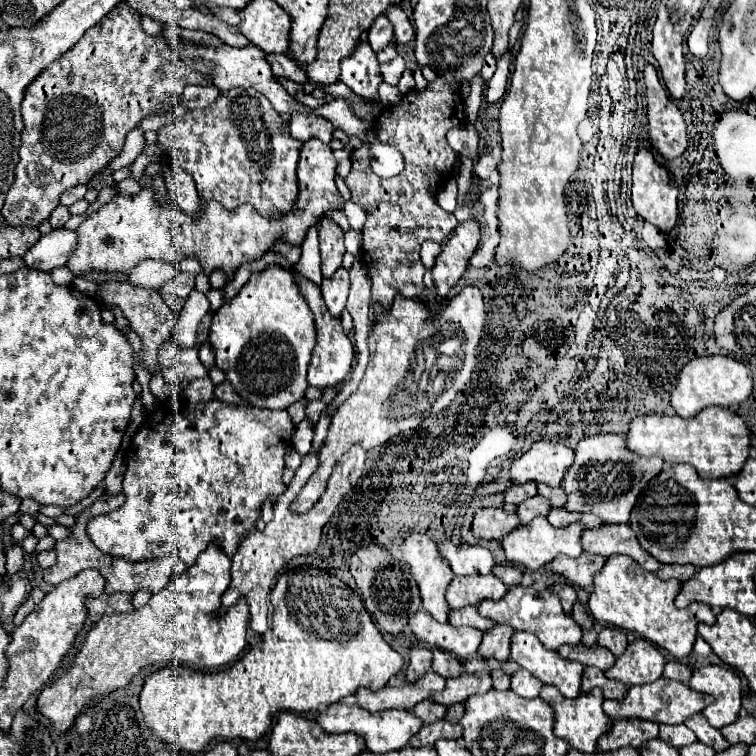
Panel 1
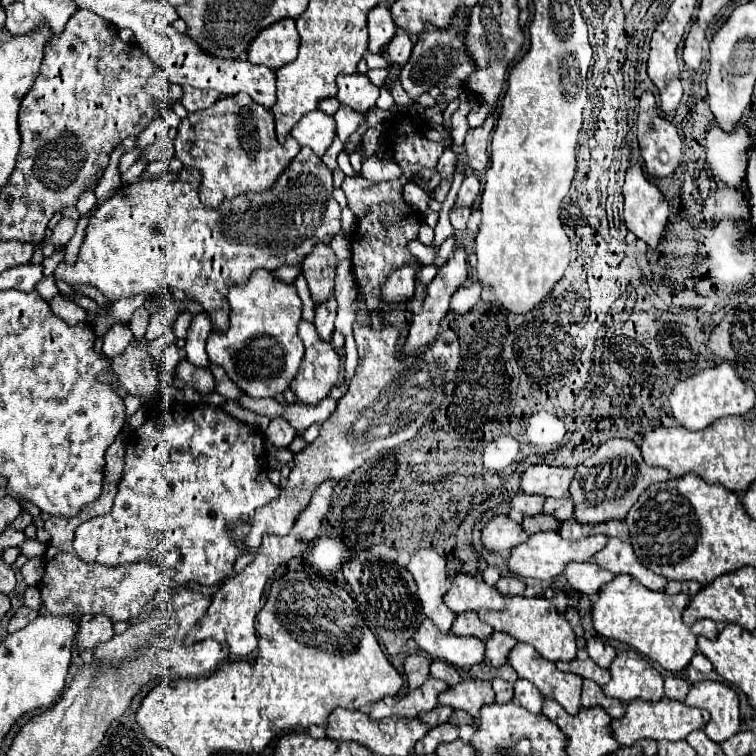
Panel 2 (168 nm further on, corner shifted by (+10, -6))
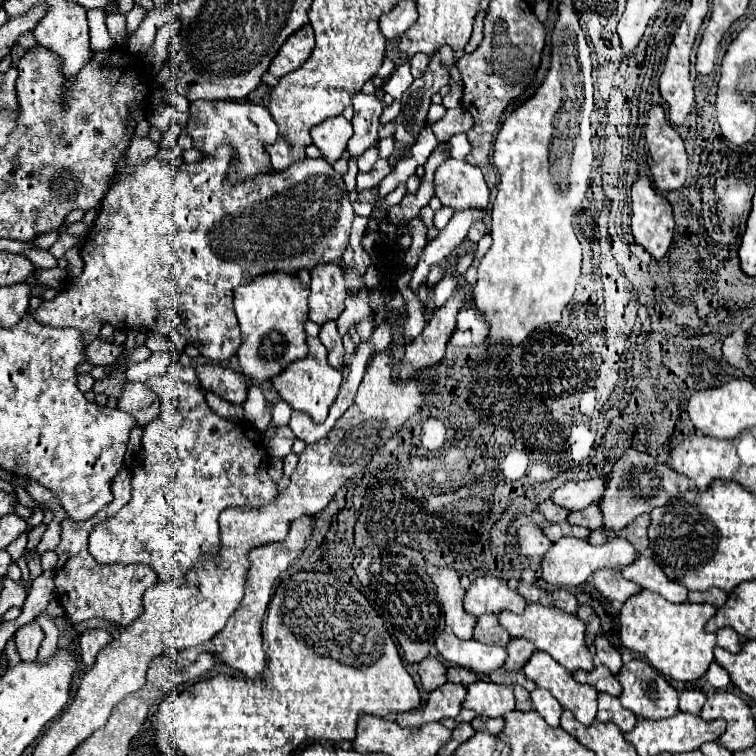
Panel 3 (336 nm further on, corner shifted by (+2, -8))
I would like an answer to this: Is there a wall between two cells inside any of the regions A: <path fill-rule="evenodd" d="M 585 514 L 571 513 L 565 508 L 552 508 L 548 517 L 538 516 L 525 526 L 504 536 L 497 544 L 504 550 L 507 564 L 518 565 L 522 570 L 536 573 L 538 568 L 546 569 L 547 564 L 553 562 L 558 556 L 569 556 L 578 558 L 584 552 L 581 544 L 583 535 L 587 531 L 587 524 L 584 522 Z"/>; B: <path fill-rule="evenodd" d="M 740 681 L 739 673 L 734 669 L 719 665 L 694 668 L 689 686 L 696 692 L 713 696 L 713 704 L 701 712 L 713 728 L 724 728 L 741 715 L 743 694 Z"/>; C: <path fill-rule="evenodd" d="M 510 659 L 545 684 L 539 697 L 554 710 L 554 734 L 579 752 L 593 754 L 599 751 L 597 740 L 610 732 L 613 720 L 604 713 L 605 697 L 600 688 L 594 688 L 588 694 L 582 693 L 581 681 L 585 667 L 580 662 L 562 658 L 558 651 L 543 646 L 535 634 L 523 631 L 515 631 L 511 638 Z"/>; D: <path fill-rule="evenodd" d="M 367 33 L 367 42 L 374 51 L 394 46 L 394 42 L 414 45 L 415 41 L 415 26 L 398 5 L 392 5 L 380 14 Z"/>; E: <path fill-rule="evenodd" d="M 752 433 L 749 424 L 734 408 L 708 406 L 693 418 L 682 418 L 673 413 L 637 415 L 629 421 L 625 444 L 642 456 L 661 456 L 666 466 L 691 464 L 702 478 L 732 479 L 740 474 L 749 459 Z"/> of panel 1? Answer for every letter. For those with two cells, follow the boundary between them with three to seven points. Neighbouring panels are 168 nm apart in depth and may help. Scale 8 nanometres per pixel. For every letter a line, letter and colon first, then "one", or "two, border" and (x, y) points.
A: two, border (547, 517), (555, 527), (563, 527), (579, 520), (583, 521)
B: one
C: two, border (545, 685), (554, 685), (566, 697), (575, 697), (581, 693)
D: two, border (385, 13), (393, 28), (395, 41)
E: one

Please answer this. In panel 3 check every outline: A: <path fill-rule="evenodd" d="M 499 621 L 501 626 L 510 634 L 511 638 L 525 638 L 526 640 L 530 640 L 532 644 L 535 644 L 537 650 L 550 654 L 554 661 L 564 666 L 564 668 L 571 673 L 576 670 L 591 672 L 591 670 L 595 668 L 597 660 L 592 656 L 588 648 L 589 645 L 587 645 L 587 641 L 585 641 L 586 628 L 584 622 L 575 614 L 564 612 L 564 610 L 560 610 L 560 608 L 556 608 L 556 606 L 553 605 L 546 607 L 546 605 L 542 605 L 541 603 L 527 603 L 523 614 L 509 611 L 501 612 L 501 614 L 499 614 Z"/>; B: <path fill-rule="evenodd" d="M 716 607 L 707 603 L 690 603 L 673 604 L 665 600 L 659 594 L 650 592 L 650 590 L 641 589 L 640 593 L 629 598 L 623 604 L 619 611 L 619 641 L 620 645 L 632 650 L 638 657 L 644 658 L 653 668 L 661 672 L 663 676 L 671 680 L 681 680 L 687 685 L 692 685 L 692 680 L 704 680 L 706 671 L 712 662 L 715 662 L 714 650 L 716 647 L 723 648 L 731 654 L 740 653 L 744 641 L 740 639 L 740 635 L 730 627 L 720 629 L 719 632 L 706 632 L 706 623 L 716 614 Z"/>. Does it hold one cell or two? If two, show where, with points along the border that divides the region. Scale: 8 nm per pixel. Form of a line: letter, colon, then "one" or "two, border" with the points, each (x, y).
A: one
B: one

